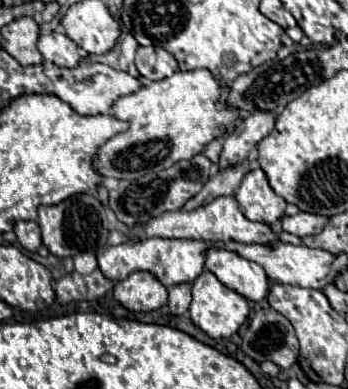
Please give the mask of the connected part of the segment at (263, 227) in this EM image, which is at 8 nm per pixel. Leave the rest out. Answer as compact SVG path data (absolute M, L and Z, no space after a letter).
M233 195L229 197L217 197L209 205L201 205L193 211L167 211L159 217L153 217L145 225L135 225L135 231L139 239L145 237L171 237L171 239L195 239L195 241L235 241L243 245L275 245L277 235L267 223L249 221Z

